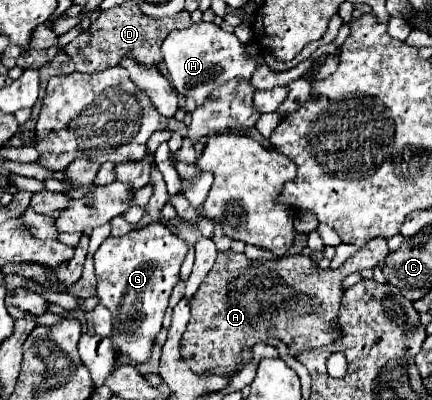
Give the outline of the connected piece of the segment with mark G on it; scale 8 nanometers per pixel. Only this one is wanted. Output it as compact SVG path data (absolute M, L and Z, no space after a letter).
M150 223L142 229L134 229L128 235L122 237L106 237L104 243L94 253L94 269L96 269L96 291L98 299L104 307L112 313L112 343L120 355L130 357L134 363L146 363L152 355L154 337L162 329L162 317L168 307L170 293L174 285L178 283L180 265L188 253L186 241L182 241L178 235L174 235L166 225L162 223Z

